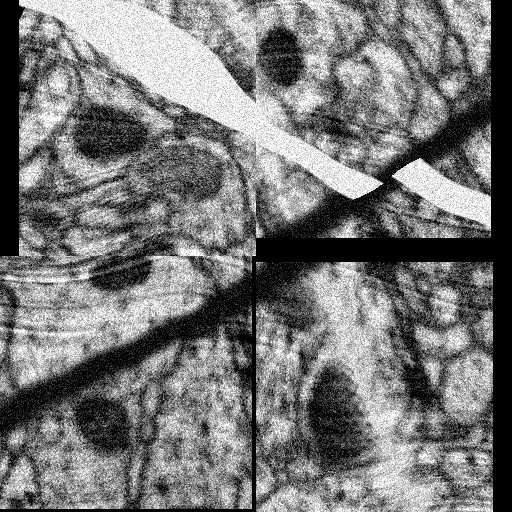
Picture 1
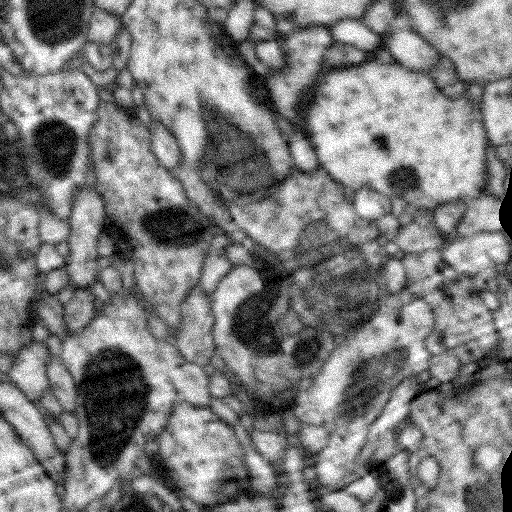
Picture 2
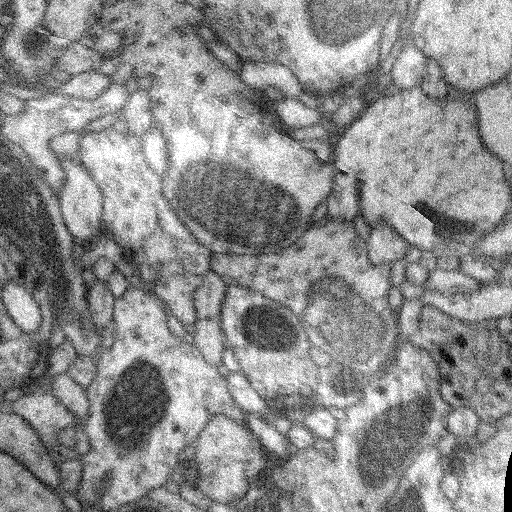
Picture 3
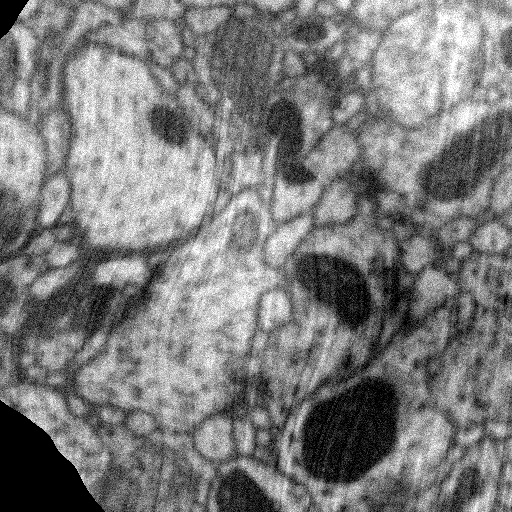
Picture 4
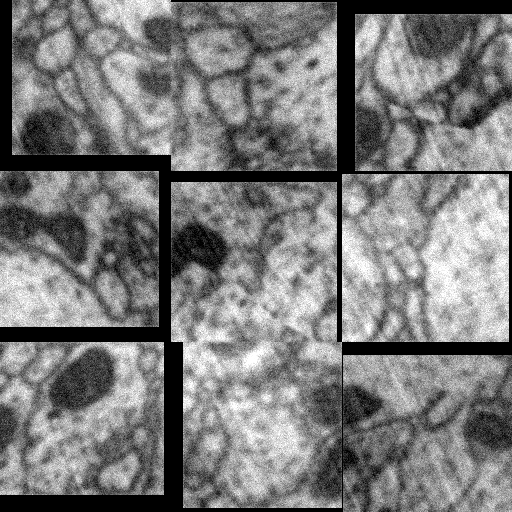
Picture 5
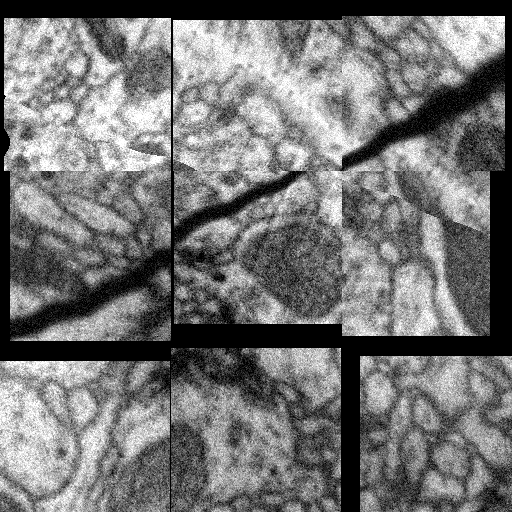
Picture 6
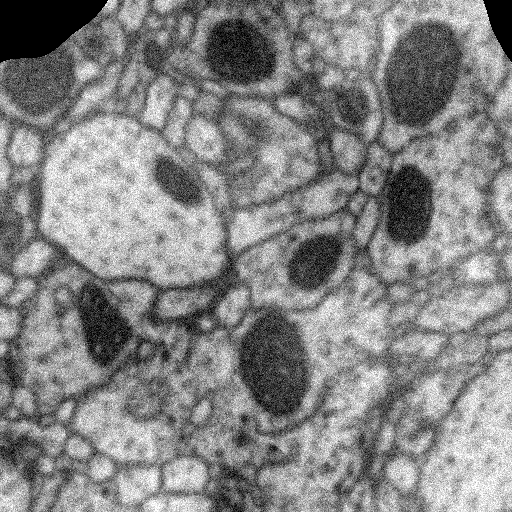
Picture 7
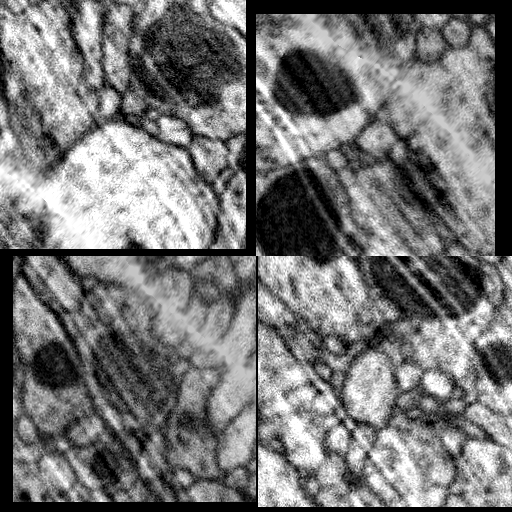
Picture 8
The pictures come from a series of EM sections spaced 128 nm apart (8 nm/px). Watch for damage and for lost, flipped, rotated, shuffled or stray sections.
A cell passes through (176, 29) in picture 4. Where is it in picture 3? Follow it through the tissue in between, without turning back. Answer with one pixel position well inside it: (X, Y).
(450, 282)

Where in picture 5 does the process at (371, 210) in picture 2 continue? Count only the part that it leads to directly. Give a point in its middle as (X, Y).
(55, 52)

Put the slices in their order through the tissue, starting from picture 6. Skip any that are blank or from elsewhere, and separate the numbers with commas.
6, 3, 2, 4, 8, 1, 7, 5

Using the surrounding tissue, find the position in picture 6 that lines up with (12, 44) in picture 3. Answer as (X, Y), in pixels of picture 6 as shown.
(495, 477)

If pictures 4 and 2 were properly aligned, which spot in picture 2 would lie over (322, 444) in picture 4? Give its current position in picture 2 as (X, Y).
(65, 130)

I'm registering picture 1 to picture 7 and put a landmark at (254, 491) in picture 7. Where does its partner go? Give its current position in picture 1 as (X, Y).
(311, 441)

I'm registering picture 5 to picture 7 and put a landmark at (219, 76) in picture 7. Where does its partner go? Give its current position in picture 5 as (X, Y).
(67, 108)

